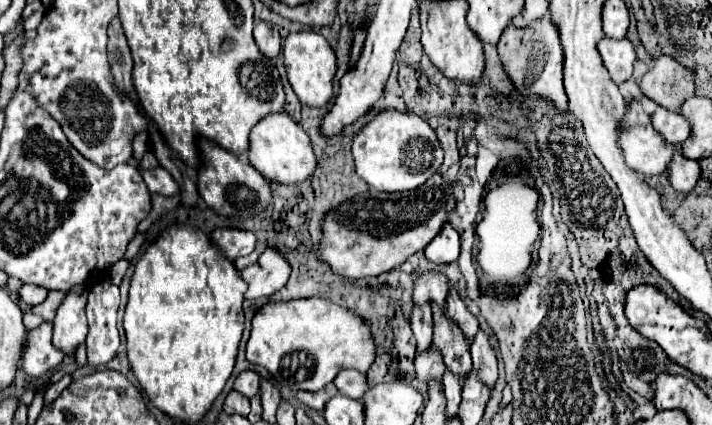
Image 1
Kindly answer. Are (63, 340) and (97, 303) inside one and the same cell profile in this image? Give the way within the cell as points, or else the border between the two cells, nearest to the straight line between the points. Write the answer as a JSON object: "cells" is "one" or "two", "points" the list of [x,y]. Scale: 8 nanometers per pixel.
{"cells":"two","points":[[85,343],[87,339],[87,334],[89,333],[89,325],[86,313],[87,296],[89,295],[88,287]]}

